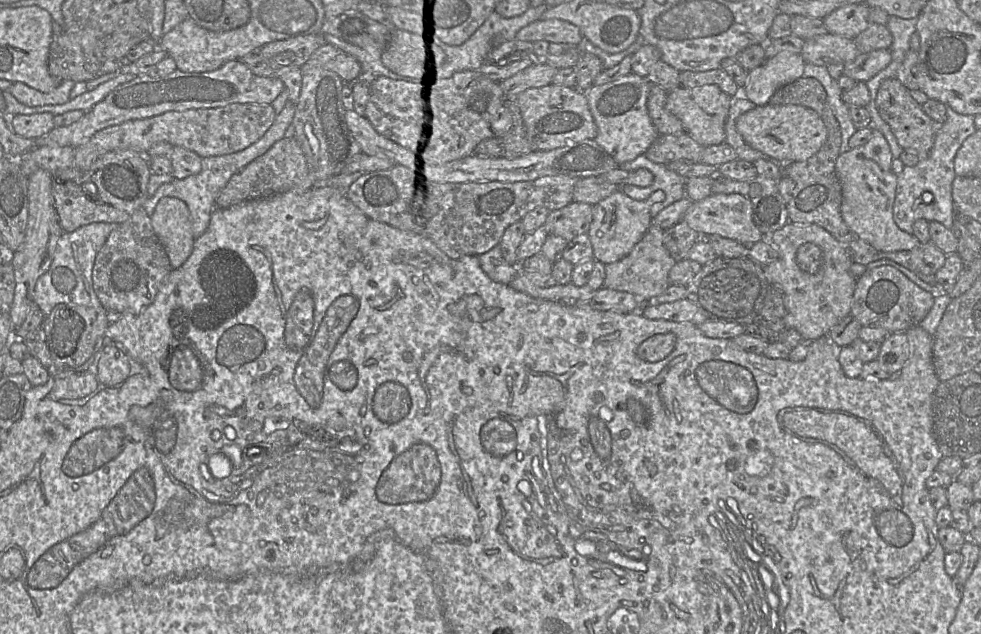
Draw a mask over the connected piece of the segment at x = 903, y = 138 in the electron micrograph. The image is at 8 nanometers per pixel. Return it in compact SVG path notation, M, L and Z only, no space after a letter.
M888 78L881 82L876 95L876 109L880 117L888 124L900 147L908 153L914 153L919 160L926 159L933 147L936 124L923 111L909 94L909 90L897 78Z

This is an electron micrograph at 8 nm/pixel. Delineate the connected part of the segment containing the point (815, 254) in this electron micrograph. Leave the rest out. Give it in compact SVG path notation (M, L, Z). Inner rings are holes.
M788 222L782 228L776 230L769 236L769 241L773 244L773 246L777 249L779 253L779 257L776 261L763 266L764 274L769 282L773 282L780 286L784 293L784 301L787 310L787 325L789 328L796 329L801 336L803 337L804 341L813 341L818 338L827 336L830 329L840 323L845 317L847 317L851 312L851 304L852 304L852 297L854 294L856 281L857 279L851 274L850 267L852 265L852 261L844 248L840 245L840 243L824 228L818 225L812 224L794 224Z

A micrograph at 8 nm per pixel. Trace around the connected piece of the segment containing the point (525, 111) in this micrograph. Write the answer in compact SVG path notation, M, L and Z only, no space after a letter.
M550 83L520 92L515 96L515 101L522 115L526 137L534 150L553 150L594 139L597 135L586 94L577 88Z

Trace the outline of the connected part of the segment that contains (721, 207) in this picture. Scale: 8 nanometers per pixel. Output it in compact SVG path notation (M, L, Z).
M715 194L692 202L682 221L701 236L719 235L744 245L752 245L764 238L753 223L751 202L741 194Z

